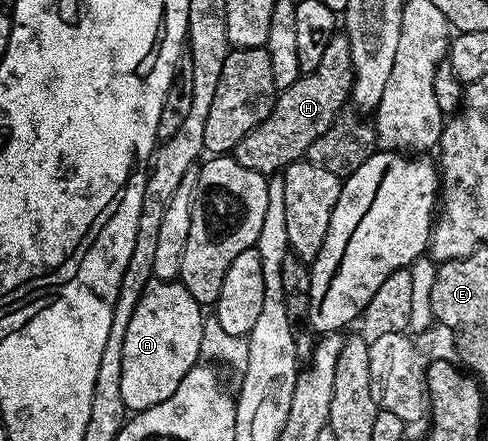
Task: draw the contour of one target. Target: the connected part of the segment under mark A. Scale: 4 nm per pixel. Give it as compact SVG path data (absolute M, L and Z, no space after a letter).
M155 279L147 284L146 289L141 293L141 297L137 301L137 307L133 309L133 317L129 320L129 329L125 329L125 345L121 348L121 401L124 408L128 412L138 413L147 411L153 405L159 405L161 401L165 401L177 393L177 385L181 385L181 381L185 377L185 373L189 373L189 369L193 369L201 359L201 337L203 336L203 320L205 318L204 308L189 293L189 289L185 289L185 285L178 281L169 279Z

